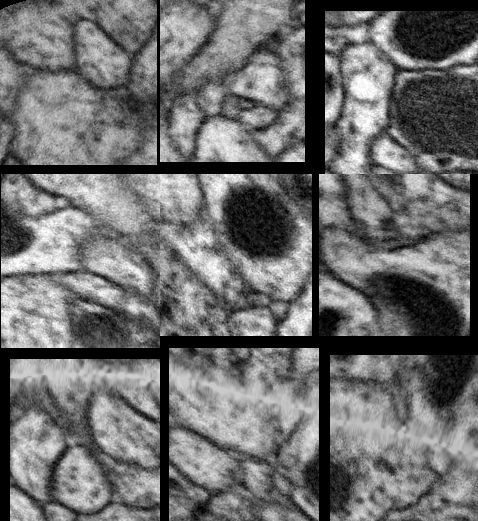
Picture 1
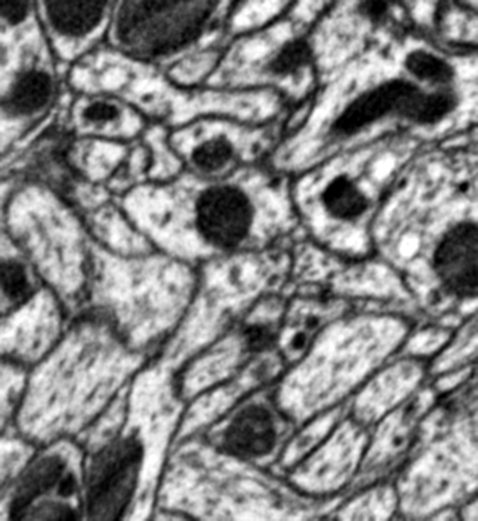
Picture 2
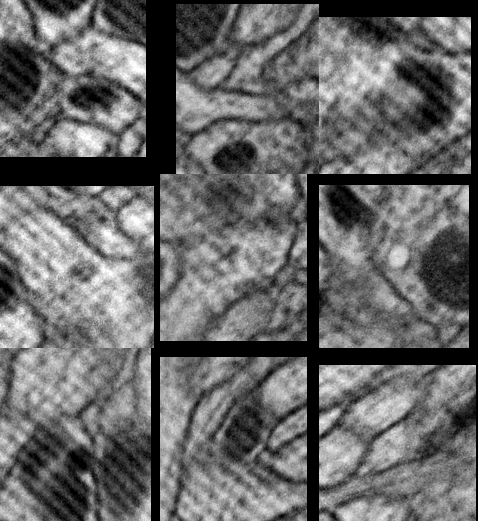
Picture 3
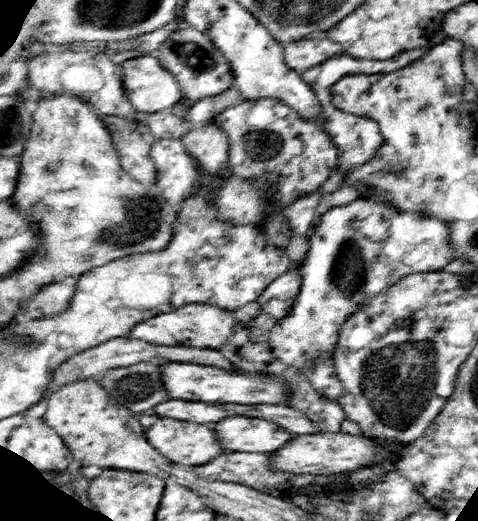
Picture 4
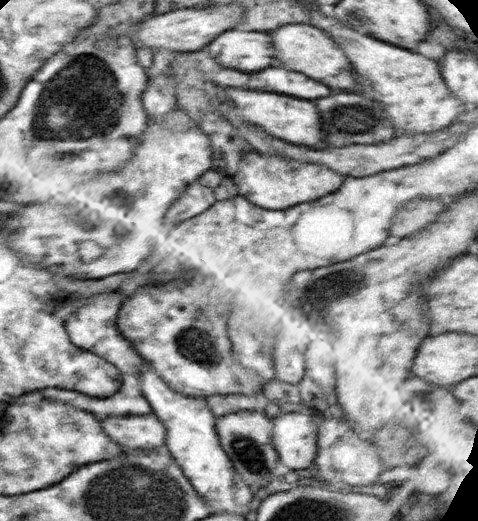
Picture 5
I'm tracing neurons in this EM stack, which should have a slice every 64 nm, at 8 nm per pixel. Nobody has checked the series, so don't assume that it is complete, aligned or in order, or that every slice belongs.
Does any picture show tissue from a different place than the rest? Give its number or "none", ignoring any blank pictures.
none

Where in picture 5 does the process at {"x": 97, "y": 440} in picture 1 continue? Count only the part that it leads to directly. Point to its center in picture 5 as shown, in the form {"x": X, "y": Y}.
{"x": 311, "y": 50}

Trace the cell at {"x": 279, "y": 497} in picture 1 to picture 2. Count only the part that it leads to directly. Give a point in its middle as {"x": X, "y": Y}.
{"x": 430, "y": 342}

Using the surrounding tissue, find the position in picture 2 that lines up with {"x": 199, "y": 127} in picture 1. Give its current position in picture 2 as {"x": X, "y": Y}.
{"x": 128, "y": 222}

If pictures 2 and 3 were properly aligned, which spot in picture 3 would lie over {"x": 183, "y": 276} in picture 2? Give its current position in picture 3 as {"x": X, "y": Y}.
{"x": 175, "y": 254}

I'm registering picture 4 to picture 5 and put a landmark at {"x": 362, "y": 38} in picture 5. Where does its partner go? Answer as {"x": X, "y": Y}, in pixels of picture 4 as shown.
{"x": 137, "y": 464}

